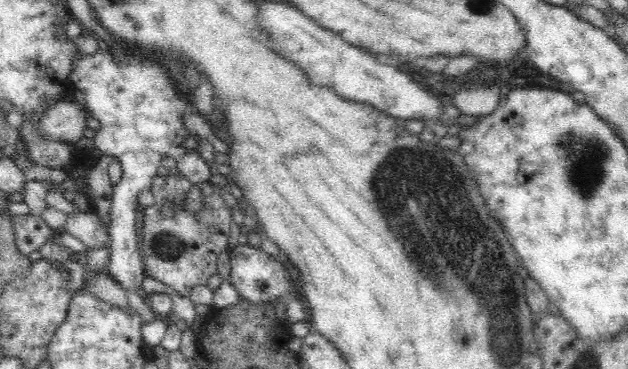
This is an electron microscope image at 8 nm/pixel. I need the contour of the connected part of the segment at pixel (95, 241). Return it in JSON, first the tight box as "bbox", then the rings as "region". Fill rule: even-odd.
{"bbox":[63,211,110,252],"region":[[[94,211],[67,215],[63,232],[79,239],[89,252],[110,246],[107,227]]]}

